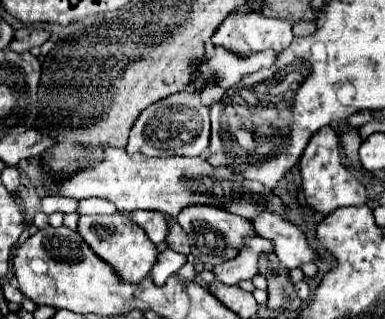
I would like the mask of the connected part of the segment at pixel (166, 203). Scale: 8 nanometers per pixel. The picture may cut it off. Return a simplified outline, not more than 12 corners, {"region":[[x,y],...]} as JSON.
{"region":[[105,147],[59,189],[121,213],[177,217],[215,205],[255,219],[283,201],[205,155],[155,159]]}

